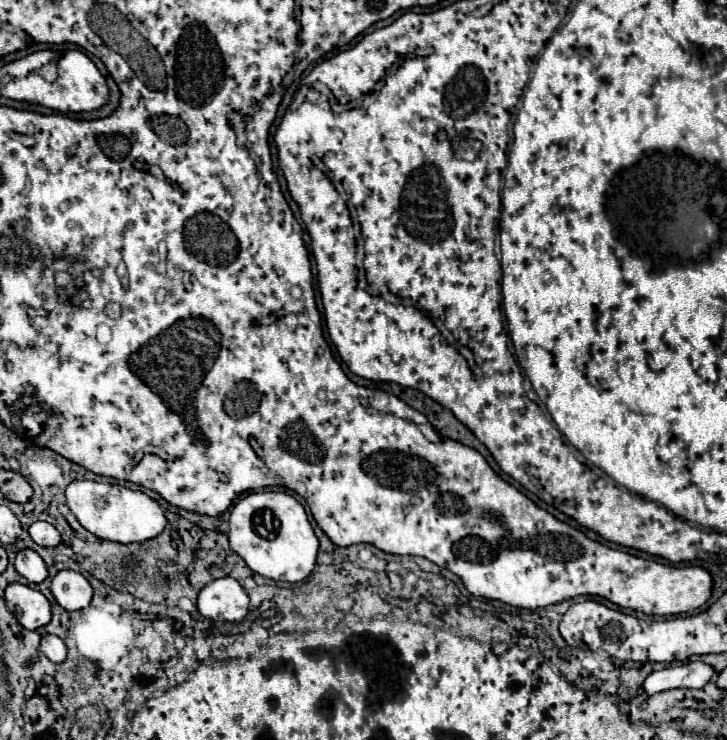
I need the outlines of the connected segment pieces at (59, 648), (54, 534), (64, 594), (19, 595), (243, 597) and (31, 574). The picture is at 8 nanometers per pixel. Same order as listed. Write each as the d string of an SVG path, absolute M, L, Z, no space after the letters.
M45 634L41 638L41 652L55 664L65 662L65 658L67 658L65 642L59 636L53 636L53 634Z
M35 522L29 526L29 536L35 540L35 544L45 548L55 548L61 544L61 534L49 524L49 522Z
M75 570L57 572L57 576L51 582L51 592L57 604L69 612L87 608L93 596L93 588L87 582L87 578Z
M9 584L5 588L7 608L15 614L21 626L27 630L39 630L51 620L49 600L31 586L25 584Z
M223 576L201 588L197 610L213 622L239 622L249 610L249 596L235 578Z
M21 550L15 558L15 570L27 578L29 584L41 584L47 578L47 568L41 556L33 550Z

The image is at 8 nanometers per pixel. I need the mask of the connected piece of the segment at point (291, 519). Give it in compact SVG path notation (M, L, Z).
M253 492L241 498L229 518L229 544L245 564L255 572L275 582L305 580L317 558L319 540L307 520L305 508L287 492Z

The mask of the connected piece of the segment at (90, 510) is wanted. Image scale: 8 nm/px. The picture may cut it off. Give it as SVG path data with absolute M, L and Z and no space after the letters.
M75 480L65 490L67 506L79 520L79 524L101 540L111 540L119 544L145 542L163 532L167 520L163 508L153 502L147 494L139 490L129 490L119 484L95 482L95 480Z

